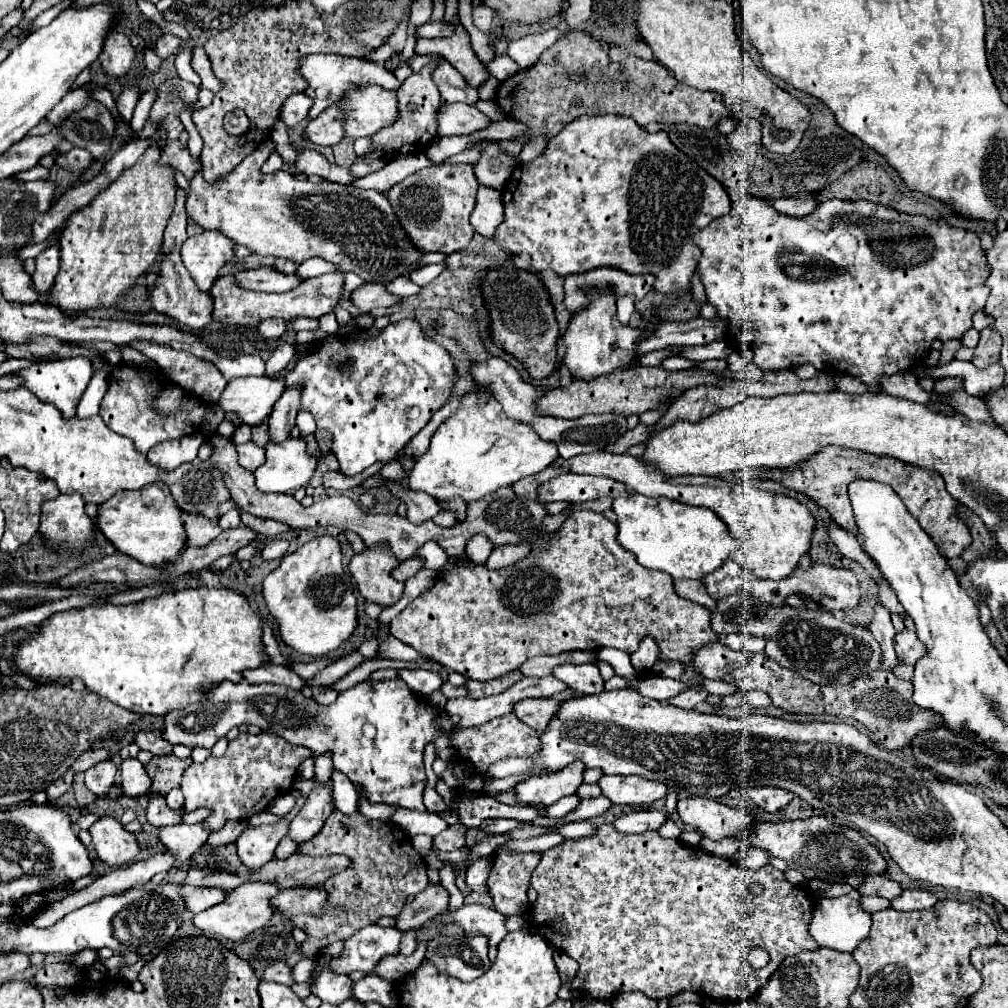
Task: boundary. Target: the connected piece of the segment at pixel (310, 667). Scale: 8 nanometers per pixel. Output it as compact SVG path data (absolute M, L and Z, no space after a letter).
M320 658L320 660L314 660L314 662L308 662L308 664L304 664L304 662L290 662L290 670L294 670L302 680L308 680L308 678L312 678L318 670L322 670L322 668L326 668L326 666L330 666L330 664L334 664L338 658Z

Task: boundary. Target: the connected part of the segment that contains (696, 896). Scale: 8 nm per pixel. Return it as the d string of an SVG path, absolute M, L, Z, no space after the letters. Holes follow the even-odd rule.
M602 824L602 826L598 826L594 836L584 836L584 838L576 838L576 840L568 838L562 844L546 850L542 854L542 860L534 870L530 884L538 892L538 900L526 912L528 928L532 932L548 938L548 942L558 952L564 952L566 956L570 956L572 960L578 962L580 968L578 968L576 976L584 982L582 994L592 998L592 1000L598 998L598 1000L608 1000L610 1002L614 996L624 994L624 992L634 992L634 990L646 994L648 998L654 998L654 1000L670 998L670 996L674 996L682 990L694 990L702 996L708 996L708 998L714 998L714 1000L720 1000L720 1002L746 1000L746 998L752 998L768 982L768 978L772 976L772 972L776 972L776 968L780 966L780 962L784 958L796 956L796 952L818 948L816 940L812 940L812 936L808 932L808 924L812 920L812 912L814 912L818 902L814 900L812 892L806 886L796 886L792 882L788 882L784 872L776 870L770 864L756 870L756 872L752 872L752 870L746 870L746 868L742 868L740 864L736 864L728 858L712 856L712 854L704 852L702 848L684 846L680 840L664 838L656 830L636 834L636 836L624 836L624 834L616 832L612 824ZM754 882L758 882L762 886L762 894L758 894L758 896L750 892L750 884L754 884Z

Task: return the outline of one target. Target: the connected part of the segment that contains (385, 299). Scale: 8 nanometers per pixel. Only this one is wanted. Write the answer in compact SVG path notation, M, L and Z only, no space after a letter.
M376 282L358 286L358 288L352 292L352 296L350 296L350 302L352 302L356 308L364 310L364 312L370 312L372 308L378 308L378 306L392 306L392 304L396 304L398 300L400 300L400 298L396 298L396 296L392 296L392 294L386 292L384 284L376 284Z

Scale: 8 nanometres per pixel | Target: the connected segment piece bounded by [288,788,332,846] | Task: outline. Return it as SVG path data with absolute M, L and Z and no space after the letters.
M314 788L312 794L308 794L308 802L304 808L296 814L296 818L290 822L288 836L300 846L308 842L320 828L324 826L324 820L332 814L332 790L330 788Z

